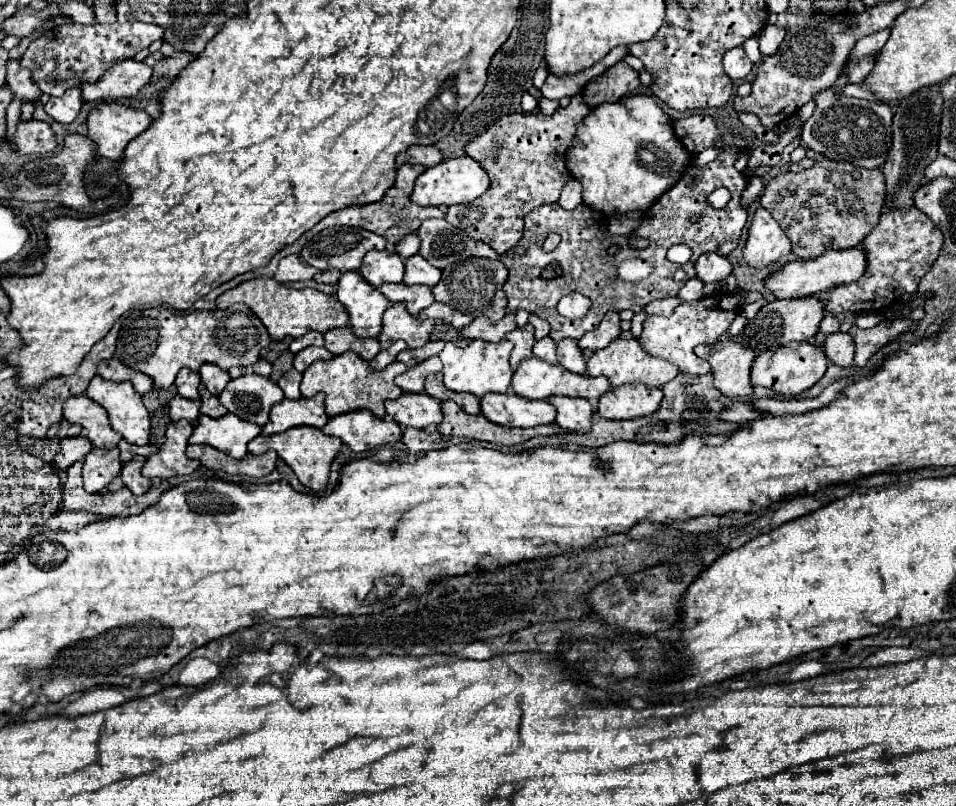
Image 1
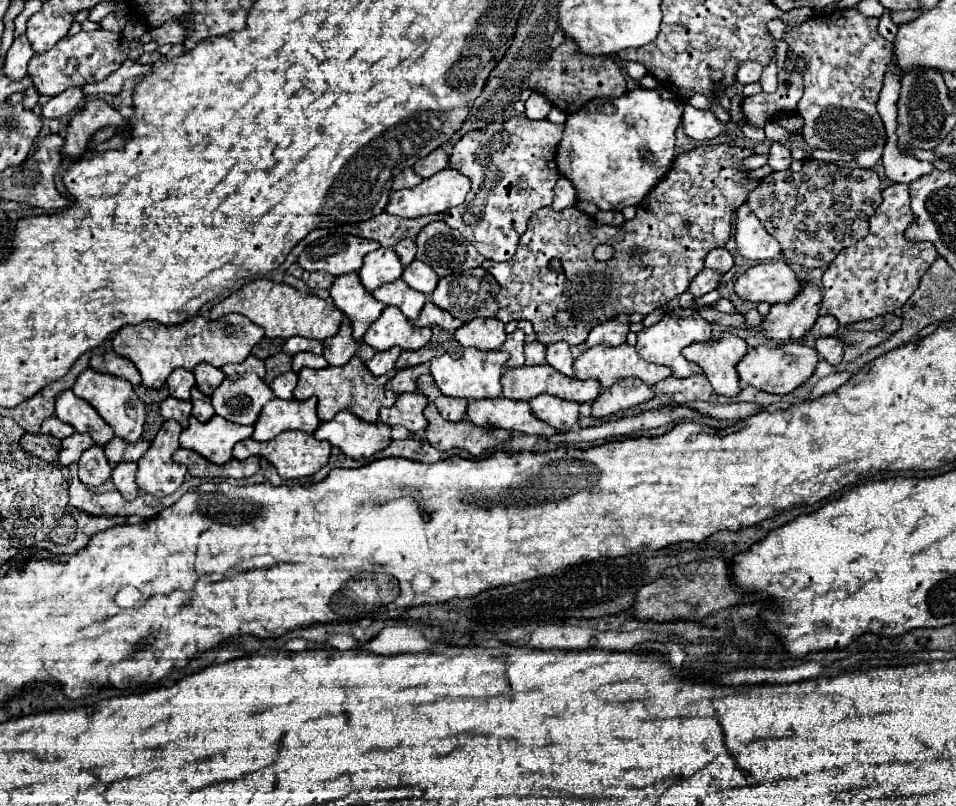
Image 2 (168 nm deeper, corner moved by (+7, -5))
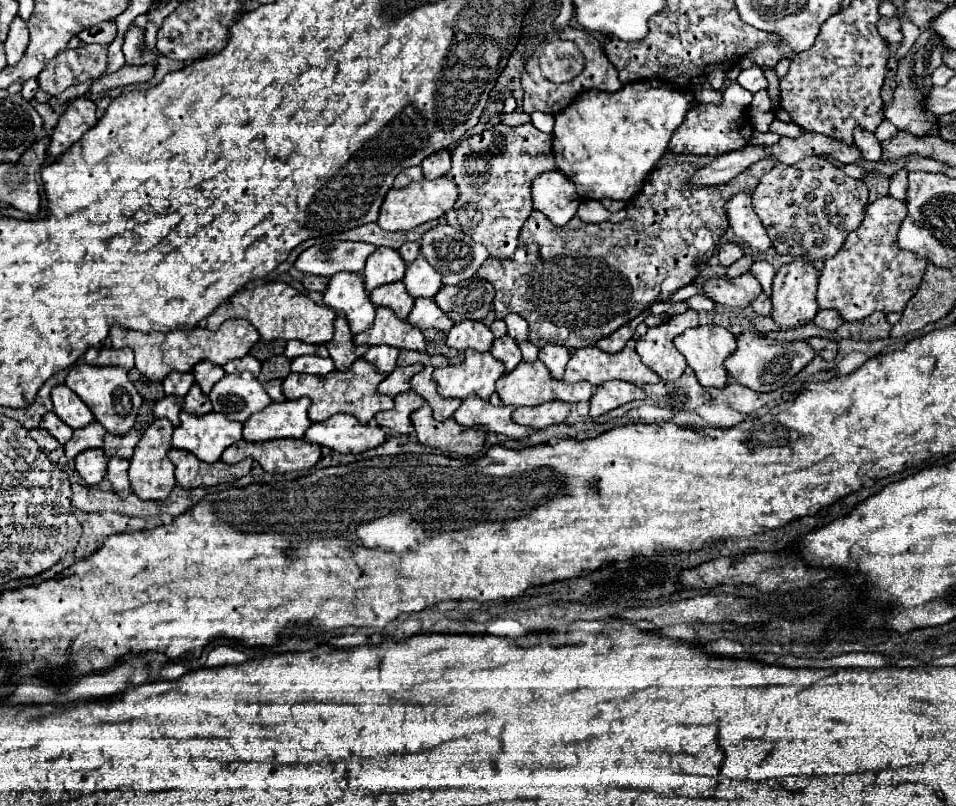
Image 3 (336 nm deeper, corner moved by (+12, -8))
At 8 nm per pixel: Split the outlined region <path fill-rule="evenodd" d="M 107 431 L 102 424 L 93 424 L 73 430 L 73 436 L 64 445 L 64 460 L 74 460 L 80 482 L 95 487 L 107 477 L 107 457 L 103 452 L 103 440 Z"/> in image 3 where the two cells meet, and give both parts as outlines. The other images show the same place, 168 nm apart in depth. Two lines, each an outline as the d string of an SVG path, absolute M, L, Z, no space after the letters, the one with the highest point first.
M97 421L86 426L86 428L73 430L72 438L64 445L64 460L74 460L76 455L83 450L103 448L105 434L107 434L107 431Z
M103 448L83 450L74 458L75 470L78 472L80 482L95 487L107 477L107 457Z

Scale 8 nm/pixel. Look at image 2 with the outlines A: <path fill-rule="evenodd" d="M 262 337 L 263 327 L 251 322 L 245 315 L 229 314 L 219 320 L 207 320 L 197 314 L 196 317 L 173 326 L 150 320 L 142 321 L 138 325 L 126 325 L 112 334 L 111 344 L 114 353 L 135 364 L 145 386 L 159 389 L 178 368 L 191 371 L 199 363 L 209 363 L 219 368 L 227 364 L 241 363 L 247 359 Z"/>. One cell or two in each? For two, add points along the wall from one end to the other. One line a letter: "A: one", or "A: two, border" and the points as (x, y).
A: one

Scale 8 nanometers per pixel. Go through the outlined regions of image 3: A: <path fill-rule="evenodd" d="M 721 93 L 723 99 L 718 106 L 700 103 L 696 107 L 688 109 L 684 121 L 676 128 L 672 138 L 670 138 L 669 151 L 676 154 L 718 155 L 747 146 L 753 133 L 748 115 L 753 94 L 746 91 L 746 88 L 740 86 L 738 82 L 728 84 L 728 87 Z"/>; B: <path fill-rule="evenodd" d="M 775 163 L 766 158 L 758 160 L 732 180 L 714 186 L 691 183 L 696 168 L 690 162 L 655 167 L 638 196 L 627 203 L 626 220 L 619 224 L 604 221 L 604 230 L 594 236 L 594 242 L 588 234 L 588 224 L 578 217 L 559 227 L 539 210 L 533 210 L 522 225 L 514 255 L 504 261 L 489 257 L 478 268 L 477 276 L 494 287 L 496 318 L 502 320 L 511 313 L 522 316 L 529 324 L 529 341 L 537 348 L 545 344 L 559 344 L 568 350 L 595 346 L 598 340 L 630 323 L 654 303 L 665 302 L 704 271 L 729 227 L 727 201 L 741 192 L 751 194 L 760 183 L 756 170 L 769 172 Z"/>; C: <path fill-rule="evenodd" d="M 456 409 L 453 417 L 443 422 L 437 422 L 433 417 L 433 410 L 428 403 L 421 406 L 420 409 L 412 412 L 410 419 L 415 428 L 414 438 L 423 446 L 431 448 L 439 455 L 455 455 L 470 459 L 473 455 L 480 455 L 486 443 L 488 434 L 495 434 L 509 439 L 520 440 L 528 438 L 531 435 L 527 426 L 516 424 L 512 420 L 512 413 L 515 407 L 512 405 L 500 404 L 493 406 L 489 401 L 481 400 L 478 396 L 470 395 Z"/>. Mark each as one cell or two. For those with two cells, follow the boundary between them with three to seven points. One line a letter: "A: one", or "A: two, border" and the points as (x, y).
A: one
B: one
C: two, border (452, 418), (466, 427), (473, 427), (488, 433)

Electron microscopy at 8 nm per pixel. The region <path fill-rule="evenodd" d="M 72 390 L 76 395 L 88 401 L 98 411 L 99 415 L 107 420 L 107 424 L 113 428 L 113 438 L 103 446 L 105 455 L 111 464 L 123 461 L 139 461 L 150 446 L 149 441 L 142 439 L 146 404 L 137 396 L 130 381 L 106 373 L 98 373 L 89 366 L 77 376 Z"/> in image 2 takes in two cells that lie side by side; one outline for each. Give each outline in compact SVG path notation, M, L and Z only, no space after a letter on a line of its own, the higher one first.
M89 366L77 376L72 390L76 395L88 401L99 415L107 420L107 424L113 428L114 436L128 443L136 443L139 438L142 438L146 404L137 396L130 381L106 373L98 373Z
M113 436L110 441L103 446L107 459L111 464L123 461L139 461L142 455L149 450L150 442L139 438L136 443L128 443L120 437Z

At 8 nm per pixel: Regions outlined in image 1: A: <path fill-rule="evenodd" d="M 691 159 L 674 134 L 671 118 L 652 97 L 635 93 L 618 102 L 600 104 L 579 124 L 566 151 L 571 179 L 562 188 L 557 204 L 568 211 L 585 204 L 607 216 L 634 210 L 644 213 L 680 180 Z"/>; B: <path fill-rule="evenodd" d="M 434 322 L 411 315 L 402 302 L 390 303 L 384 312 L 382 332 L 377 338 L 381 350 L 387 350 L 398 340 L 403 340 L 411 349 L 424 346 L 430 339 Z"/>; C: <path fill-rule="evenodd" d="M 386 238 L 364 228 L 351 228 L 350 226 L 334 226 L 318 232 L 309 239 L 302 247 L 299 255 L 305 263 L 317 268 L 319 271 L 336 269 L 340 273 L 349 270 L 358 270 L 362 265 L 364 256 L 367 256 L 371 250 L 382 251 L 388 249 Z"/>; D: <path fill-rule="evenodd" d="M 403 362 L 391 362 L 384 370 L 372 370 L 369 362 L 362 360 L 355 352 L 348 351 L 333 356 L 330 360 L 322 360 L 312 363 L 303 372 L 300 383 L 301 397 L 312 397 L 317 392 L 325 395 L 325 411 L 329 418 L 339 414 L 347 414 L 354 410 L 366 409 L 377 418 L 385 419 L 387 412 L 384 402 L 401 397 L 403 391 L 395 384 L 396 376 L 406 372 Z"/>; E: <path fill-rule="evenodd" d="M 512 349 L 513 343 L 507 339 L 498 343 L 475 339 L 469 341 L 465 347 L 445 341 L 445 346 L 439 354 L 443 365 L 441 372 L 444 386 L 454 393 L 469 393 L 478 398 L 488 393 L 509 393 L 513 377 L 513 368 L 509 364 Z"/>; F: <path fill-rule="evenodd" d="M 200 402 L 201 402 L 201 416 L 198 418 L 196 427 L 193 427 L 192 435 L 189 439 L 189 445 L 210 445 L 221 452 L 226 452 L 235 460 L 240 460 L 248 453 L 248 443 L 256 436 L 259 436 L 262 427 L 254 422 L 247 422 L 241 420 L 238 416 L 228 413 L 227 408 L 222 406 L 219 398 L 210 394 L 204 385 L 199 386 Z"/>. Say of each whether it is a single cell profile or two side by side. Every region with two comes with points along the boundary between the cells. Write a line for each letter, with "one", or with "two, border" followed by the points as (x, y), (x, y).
A: two, border (571, 177), (580, 185), (580, 195), (583, 203)
B: one
C: one
D: one
E: one
F: two, border (227, 413), (219, 417), (212, 417), (207, 414), (201, 415)

